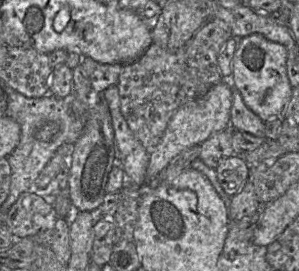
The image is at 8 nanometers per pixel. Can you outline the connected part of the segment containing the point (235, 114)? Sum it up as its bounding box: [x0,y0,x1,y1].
[223,75,265,137]

